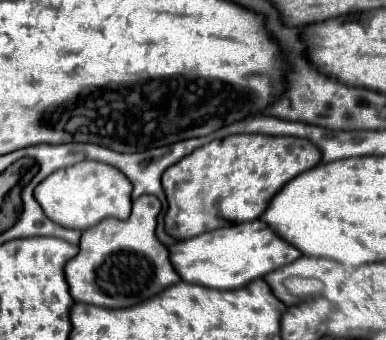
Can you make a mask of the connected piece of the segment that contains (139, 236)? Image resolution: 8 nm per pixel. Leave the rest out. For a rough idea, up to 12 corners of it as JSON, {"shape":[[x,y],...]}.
{"shape":[[162,205],[86,229],[74,301],[132,307],[180,281],[156,239]]}

